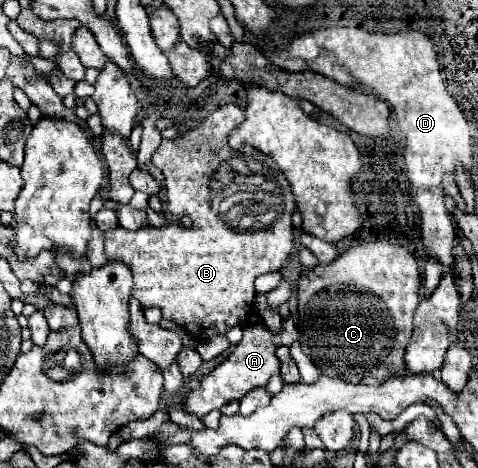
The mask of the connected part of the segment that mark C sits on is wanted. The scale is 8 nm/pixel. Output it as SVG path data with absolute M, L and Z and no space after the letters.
M385 238L375 242L363 242L349 248L335 262L315 266L303 272L297 280L299 296L299 334L303 352L313 364L329 378L341 378L349 382L361 382L367 376L385 380L389 376L403 376L403 354L411 340L413 314L421 302L421 272L415 256L395 242Z

